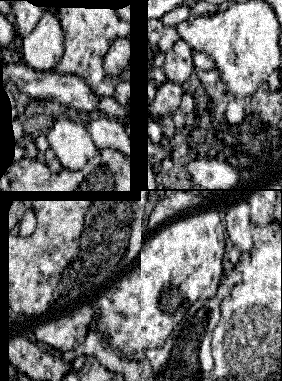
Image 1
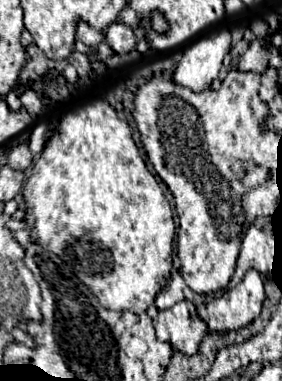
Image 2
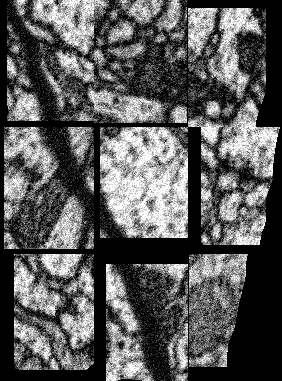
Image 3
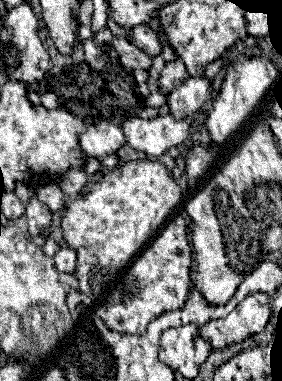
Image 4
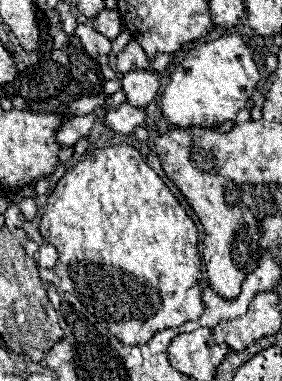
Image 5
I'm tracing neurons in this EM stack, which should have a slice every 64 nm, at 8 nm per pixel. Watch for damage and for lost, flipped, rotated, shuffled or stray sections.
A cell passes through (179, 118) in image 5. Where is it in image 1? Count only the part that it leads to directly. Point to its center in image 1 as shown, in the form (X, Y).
(72, 146)

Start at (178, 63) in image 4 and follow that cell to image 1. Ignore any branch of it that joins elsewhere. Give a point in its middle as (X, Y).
(125, 92)

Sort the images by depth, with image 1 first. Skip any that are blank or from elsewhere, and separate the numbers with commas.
1, 2, 3, 4, 5

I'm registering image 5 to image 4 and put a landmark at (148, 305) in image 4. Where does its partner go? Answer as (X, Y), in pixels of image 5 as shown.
(157, 315)

